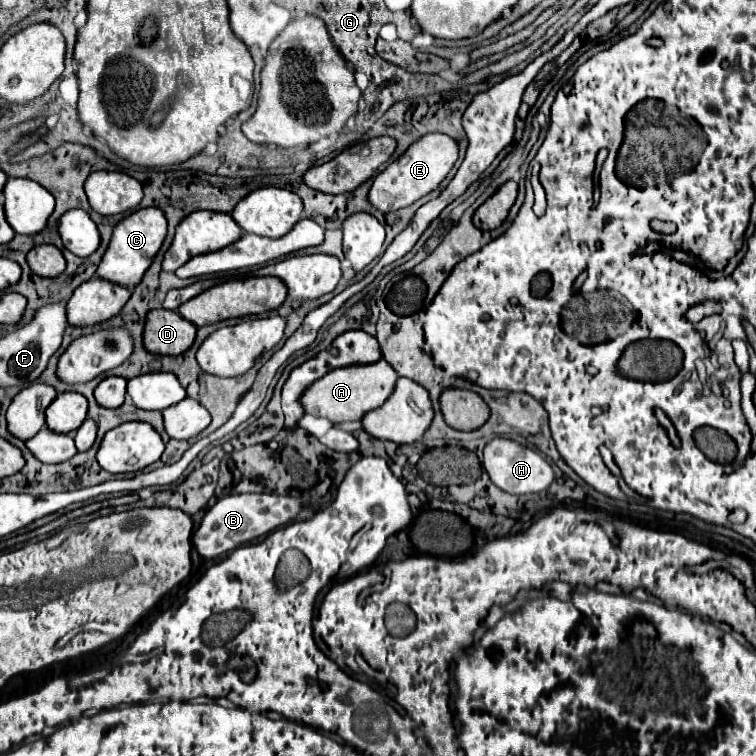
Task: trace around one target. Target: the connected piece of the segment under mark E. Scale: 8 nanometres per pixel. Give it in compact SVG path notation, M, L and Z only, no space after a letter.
M443 133L423 135L419 143L413 143L397 161L393 161L385 171L381 171L369 189L369 203L381 213L391 213L413 205L423 195L437 189L437 185L447 177L451 167L459 157L459 143Z

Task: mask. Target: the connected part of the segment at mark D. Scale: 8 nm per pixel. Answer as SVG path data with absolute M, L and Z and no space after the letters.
M153 309L147 313L143 347L153 355L181 355L195 341L197 327L177 311Z

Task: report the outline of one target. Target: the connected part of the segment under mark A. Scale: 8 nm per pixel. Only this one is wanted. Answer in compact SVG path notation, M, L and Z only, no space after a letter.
M377 361L371 365L349 365L345 369L333 369L319 381L315 381L301 397L301 403L305 407L305 413L325 417L331 423L343 423L343 421L361 421L365 413L377 409L387 401L387 397L393 393L395 383L399 375L397 371L385 361Z

